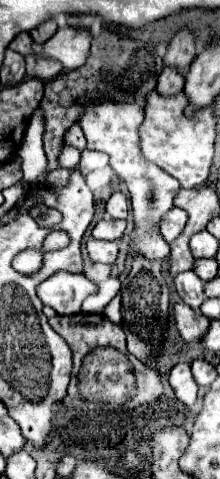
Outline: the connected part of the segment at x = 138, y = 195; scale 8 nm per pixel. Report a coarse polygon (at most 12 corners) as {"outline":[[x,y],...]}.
{"outline":[[88,100],[88,150],[106,152],[132,196],[132,256],[166,262],[160,234],[176,178],[138,150],[144,106]]}

